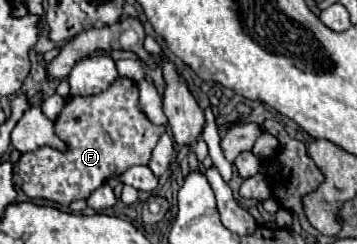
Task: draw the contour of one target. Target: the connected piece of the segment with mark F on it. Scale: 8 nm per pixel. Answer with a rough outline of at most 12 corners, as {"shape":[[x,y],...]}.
{"shape":[[117,78],[55,120],[69,152],[19,160],[21,190],[69,206],[149,164],[165,132]]}

